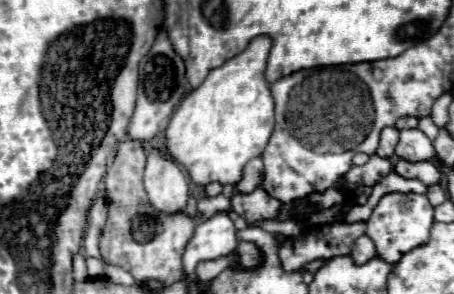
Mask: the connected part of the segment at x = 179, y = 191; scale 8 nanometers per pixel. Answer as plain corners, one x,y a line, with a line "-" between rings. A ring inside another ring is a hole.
158,150
148,154
144,170
144,188
150,204
164,214
178,214
188,204
188,178
184,170
170,158
162,158

